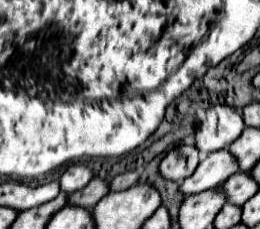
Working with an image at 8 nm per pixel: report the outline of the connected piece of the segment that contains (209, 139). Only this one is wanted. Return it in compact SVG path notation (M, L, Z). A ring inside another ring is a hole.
M212 106L206 112L206 120L194 134L194 146L202 156L230 146L244 130L242 116L232 106Z

